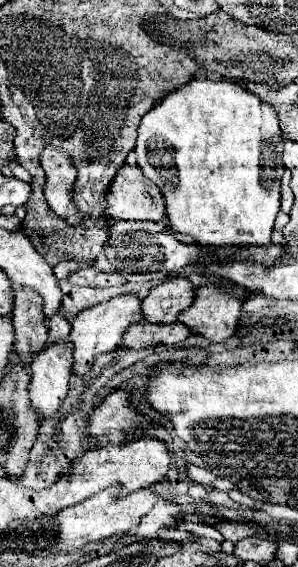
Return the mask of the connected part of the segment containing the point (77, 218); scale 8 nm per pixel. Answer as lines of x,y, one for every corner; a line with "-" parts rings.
46,147
40,155
40,163
42,163
42,169
46,171
44,197
48,207
66,223
68,221
70,225
80,223
84,215
78,211
74,199
70,197
76,181
76,167
72,157
52,147

